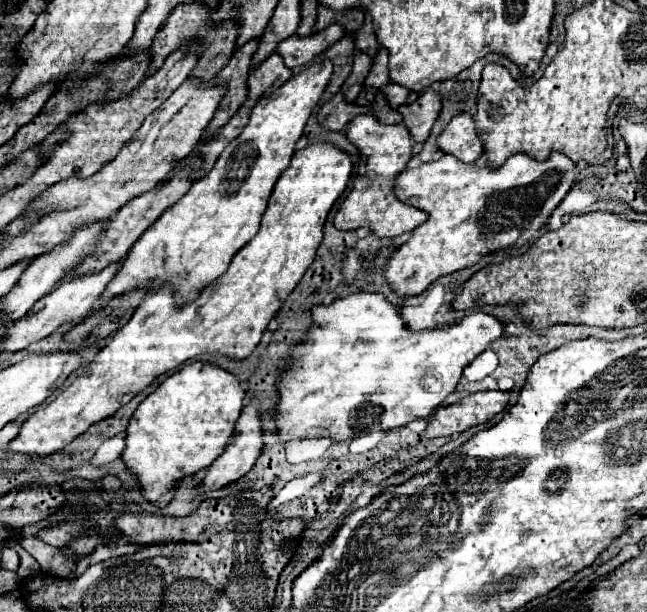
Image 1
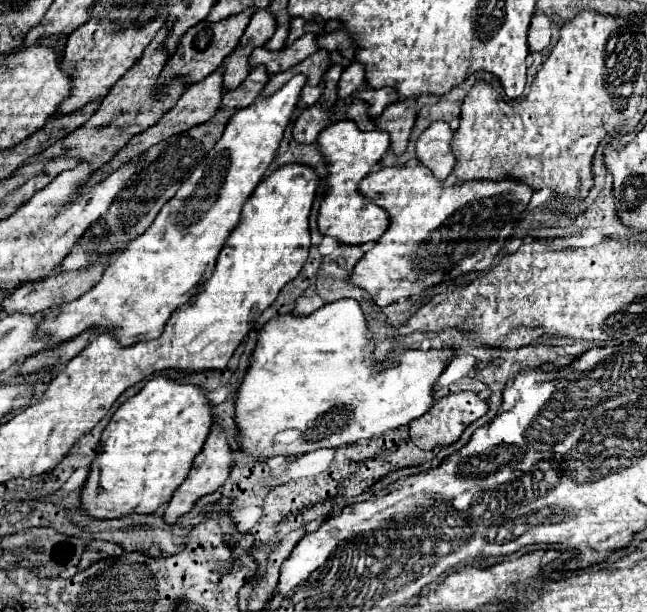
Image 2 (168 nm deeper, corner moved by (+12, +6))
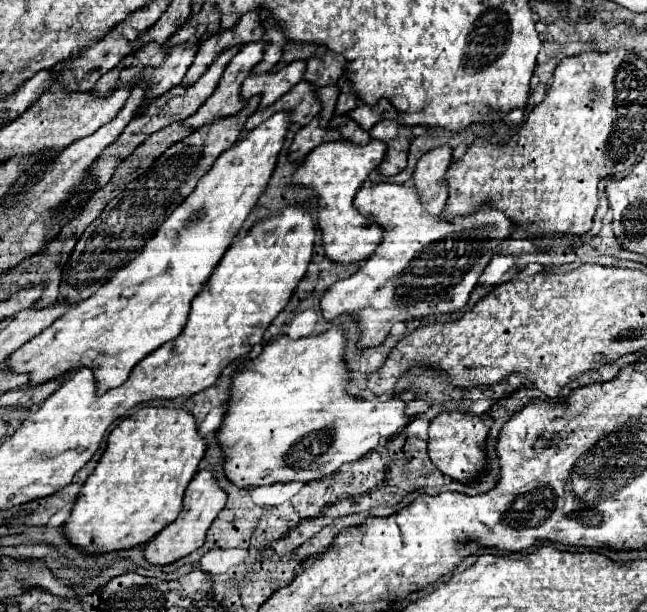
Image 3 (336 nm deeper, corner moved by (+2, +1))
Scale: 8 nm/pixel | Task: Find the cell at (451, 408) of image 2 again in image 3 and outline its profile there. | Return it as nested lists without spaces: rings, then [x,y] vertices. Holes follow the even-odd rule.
[[[442,412],[430,422],[430,440],[428,440],[428,456],[434,466],[462,484],[478,484],[482,478],[482,470],[486,466],[486,438],[492,426],[492,418],[472,416],[464,412]]]

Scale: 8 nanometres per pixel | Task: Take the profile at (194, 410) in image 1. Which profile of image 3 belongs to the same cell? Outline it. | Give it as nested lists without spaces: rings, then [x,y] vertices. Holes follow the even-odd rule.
[[[142,408],[136,416],[124,418],[108,436],[108,446],[88,476],[64,522],[66,540],[86,554],[108,554],[116,550],[136,548],[150,542],[160,530],[174,522],[182,510],[182,496],[194,478],[204,456],[206,442],[196,430],[196,420],[186,410],[176,408]]]

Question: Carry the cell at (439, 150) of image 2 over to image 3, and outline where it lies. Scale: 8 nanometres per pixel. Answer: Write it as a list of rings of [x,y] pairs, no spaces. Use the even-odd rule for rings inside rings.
[[[440,146],[430,152],[426,152],[414,170],[414,188],[420,196],[422,206],[430,216],[438,216],[442,212],[442,206],[446,204],[448,190],[444,174],[452,162],[452,148]]]

